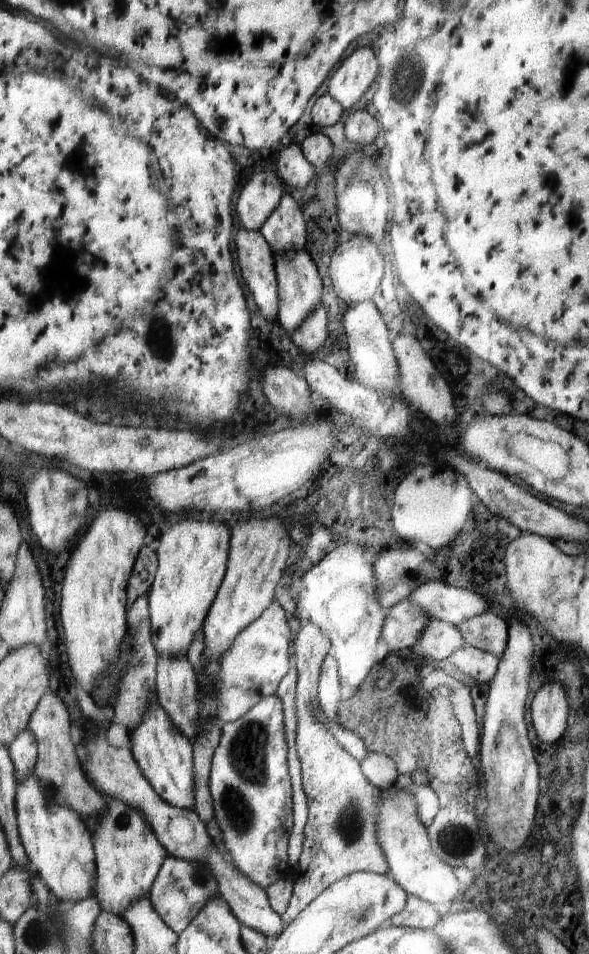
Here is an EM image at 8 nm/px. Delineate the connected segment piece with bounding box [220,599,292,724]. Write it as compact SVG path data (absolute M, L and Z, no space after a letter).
M281 599L272 602L270 608L244 629L231 652L223 658L221 672L221 716L222 724L242 718L265 693L277 691L279 682L286 676L292 654L290 627Z

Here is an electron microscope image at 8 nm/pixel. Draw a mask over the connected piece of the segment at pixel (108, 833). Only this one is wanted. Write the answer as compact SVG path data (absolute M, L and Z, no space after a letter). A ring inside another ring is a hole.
M108 797L108 812L94 834L99 872L96 898L104 911L123 916L136 901L150 897L164 863L172 854L164 846L150 819L141 810L118 797Z

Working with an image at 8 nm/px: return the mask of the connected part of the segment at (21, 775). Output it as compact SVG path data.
M28 728L19 734L9 749L16 764L19 782L27 781L39 764L39 738Z

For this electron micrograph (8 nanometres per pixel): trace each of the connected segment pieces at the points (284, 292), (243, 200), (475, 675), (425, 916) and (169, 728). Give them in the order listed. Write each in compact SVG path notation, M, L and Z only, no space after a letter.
M305 249L288 251L277 256L279 259L277 268L277 282L279 287L279 321L286 332L290 334L302 321L314 310L316 303L320 301L323 282L318 269L311 256Z
M258 170L250 176L238 200L238 214L242 228L258 231L282 198L282 184L273 172Z
M466 644L461 649L455 650L448 660L456 668L460 668L462 674L468 674L479 683L490 683L499 665L498 657Z
M408 896L404 910L395 914L389 924L397 927L416 927L419 929L434 928L434 924L438 922L438 914L434 912L434 908L420 900L417 896Z
M159 700L149 708L144 722L129 735L133 744L133 753L152 786L174 806L183 809L195 808L198 805L195 745L191 738L173 721Z

